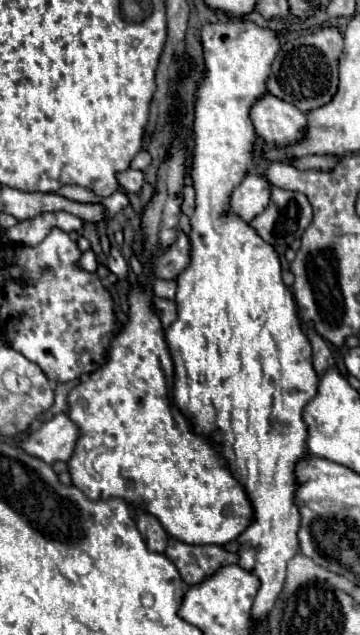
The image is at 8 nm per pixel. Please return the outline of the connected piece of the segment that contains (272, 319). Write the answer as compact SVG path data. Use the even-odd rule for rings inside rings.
M230 18L226 22L212 22L212 24L204 24L200 30L200 38L202 38L202 52L204 52L204 76L196 88L194 94L194 124L192 124L192 134L194 134L194 152L192 152L192 168L190 168L190 176L192 176L192 186L196 190L196 210L190 216L190 264L180 272L180 276L176 278L178 282L178 292L176 292L176 308L178 308L178 318L176 322L166 330L166 342L170 346L170 354L174 360L174 370L176 370L176 382L174 382L174 402L176 406L192 420L194 430L198 434L210 436L212 440L216 440L222 446L222 452L234 472L234 476L244 484L252 504L254 504L254 522L246 528L246 532L238 538L240 542L240 566L248 572L252 572L254 576L260 578L262 586L258 590L258 596L254 600L252 606L252 616L264 616L272 610L282 586L284 586L284 578L286 578L286 564L288 560L298 552L298 528L300 528L300 512L296 506L296 484L298 478L294 474L294 468L298 462L302 462L308 456L308 448L306 448L306 438L308 438L308 426L302 418L304 406L308 404L308 400L312 400L316 396L318 390L318 374L312 366L312 348L308 342L306 332L302 330L302 322L296 310L296 302L294 296L290 292L290 288L282 282L282 266L280 266L280 256L274 250L274 246L268 246L268 242L264 242L256 230L252 230L252 226L248 226L248 222L244 222L238 214L234 214L230 210L230 194L232 190L244 180L244 176L248 174L248 170L254 166L254 144L256 144L256 132L250 120L250 108L256 100L260 100L264 94L268 94L266 82L268 76L272 72L272 62L276 58L276 52L280 50L280 40L282 40L282 32L272 30L272 28L264 28L254 24L252 20L244 20L244 18Z

